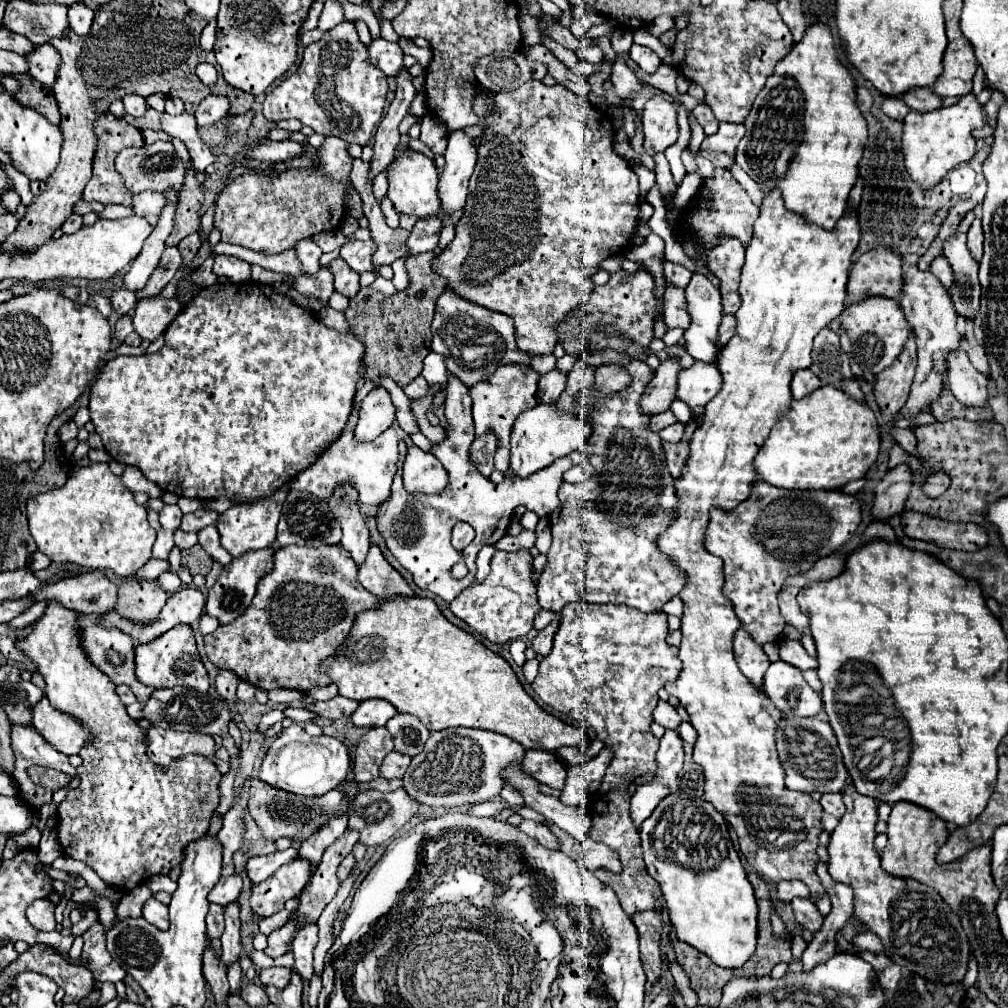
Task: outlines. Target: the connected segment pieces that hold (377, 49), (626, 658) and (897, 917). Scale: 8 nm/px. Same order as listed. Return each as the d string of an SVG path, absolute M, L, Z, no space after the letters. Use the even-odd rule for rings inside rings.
M372 38L368 46L368 54L370 54L370 62L376 68L380 68L386 76L396 76L398 70L404 66L400 58L402 50L398 42L386 42L384 38Z
M564 606L564 610L560 612L560 624L554 636L552 652L540 660L540 672L536 680L532 682L532 690L544 700L544 704L548 704L550 708L562 714L568 714L570 718L578 722L588 724L594 730L596 738L600 738L604 746L610 748L614 754L610 766L606 768L604 780L598 788L598 794L594 794L592 840L604 842L606 846L610 846L612 850L620 854L622 872L618 874L596 872L596 876L598 880L602 880L606 886L610 886L616 892L622 908L630 916L636 912L654 910L656 904L660 906L664 904L660 886L656 886L656 882L650 878L642 860L642 846L638 836L640 832L630 818L630 798L638 786L652 782L656 778L656 770L658 770L656 738L650 732L652 710L656 708L656 702L658 702L658 690L666 682L676 680L682 670L682 662L678 660L678 648L666 642L666 636L668 636L666 618L668 614L664 614L662 610L644 614L626 606L598 606L598 608Z
M848 782L844 790L844 804L846 804L846 814L840 818L840 824L832 832L830 844L828 844L828 856L830 856L828 874L836 882L844 882L854 890L854 916L852 918L856 918L858 922L864 922L866 928L872 930L882 940L884 952L896 964L908 968L910 972L926 980L944 982L944 984L960 982L968 970L968 954L970 954L970 944L960 926L960 918L930 886L916 882L914 878L896 878L882 870L880 854L874 850L874 838L876 838L874 824L878 822L878 806L874 798L858 794L854 788L854 782Z

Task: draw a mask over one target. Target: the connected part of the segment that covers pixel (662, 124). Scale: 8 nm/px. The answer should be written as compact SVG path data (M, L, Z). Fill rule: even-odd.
M652 96L642 112L644 148L650 156L664 152L679 135L678 108L664 96Z

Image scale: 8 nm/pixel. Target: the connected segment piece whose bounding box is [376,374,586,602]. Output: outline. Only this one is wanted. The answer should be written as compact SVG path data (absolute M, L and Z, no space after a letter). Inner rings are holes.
M450 374L448 386L446 386L446 402L444 402L444 416L450 422L450 428L446 430L448 438L442 444L434 444L430 450L448 470L450 486L438 496L408 494L404 490L402 479L406 444L404 441L400 441L392 496L388 502L378 506L378 514L376 514L376 524L378 524L380 534L386 540L386 546L398 558L398 562L414 576L416 586L440 596L446 602L452 602L466 586L472 584L472 580L476 576L478 552L482 550L482 546L494 544L506 534L506 530L512 522L512 516L514 516L514 508L522 504L528 510L536 512L540 518L546 518L548 514L552 514L558 506L556 492L562 484L562 474L586 458L582 450L576 450L576 452L556 460L552 466L540 470L538 474L532 474L528 478L518 478L514 474L508 474L504 478L504 482L494 484L490 478L484 478L476 470L476 464L470 460L470 454L468 454L468 450L474 442L474 422L472 422L470 408L472 408L472 398L468 394L468 388L458 378L452 378L452 374ZM460 520L468 522L476 530L476 538L464 550L456 550L450 544L450 532L452 532L454 524ZM460 560L468 566L468 576L462 580L454 580L450 576L450 568Z

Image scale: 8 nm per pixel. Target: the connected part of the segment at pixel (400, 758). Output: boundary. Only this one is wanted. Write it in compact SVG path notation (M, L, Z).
M390 752L380 766L380 778L386 778L386 780L402 778L408 764L410 764L410 756L400 754L400 752Z

